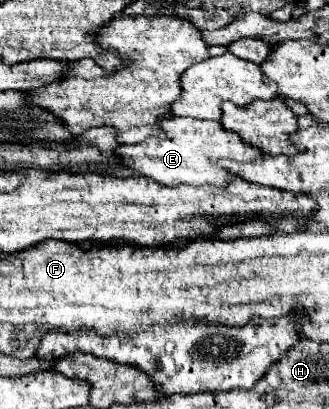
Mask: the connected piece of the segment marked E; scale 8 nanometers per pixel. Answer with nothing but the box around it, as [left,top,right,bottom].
[116,116,268,190]

